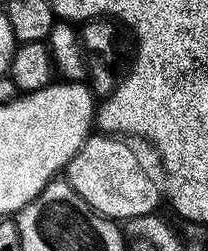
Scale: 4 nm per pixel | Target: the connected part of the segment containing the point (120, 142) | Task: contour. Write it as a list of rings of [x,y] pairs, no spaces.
[[[91,134],[76,150],[64,169],[64,178],[102,216],[115,222],[125,222],[132,218],[148,216],[159,211],[158,203],[163,203],[164,196],[160,184],[146,173],[138,156],[129,148],[125,139],[114,134]]]

